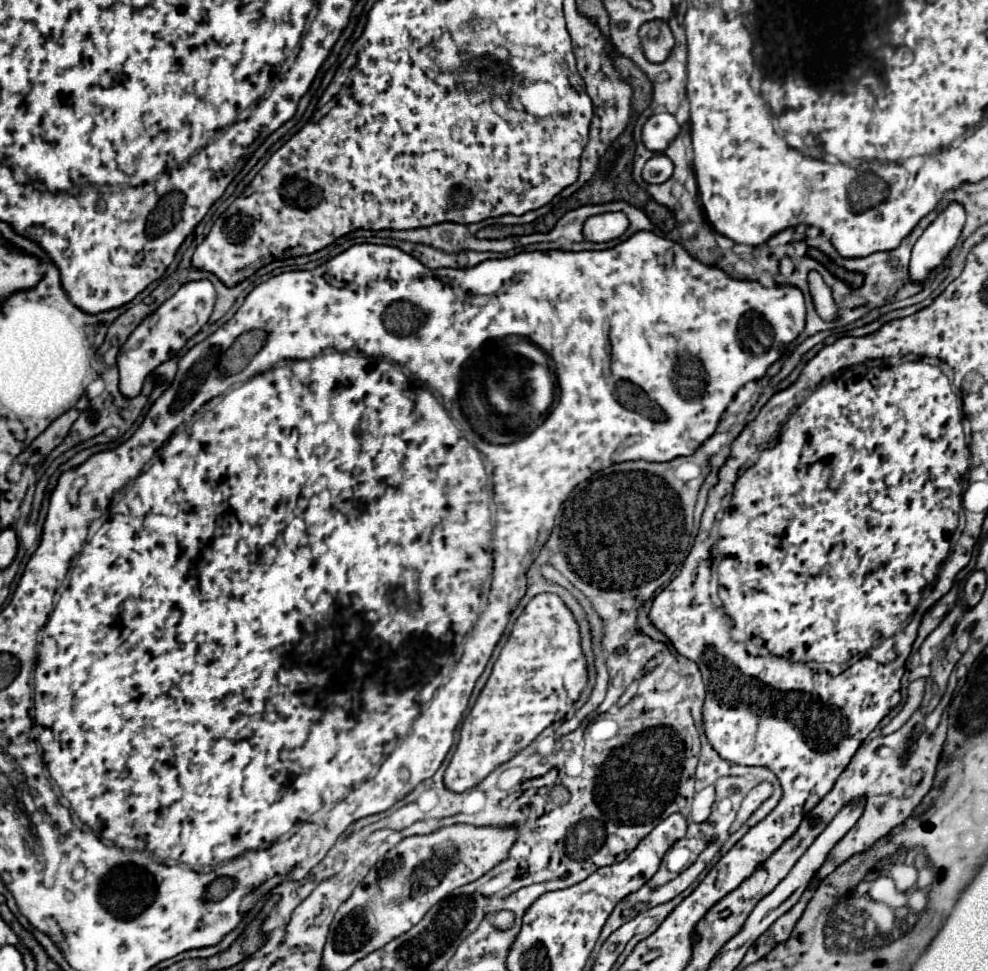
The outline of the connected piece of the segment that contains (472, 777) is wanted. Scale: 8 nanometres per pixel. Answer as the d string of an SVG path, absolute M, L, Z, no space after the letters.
M555 594L535 596L517 618L485 688L463 720L457 750L445 772L445 786L453 792L477 786L499 764L529 746L551 722L561 720L585 684L587 668L573 614Z

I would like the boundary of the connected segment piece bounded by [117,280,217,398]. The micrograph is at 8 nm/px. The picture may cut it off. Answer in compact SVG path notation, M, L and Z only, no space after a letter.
M197 280L183 284L175 296L171 296L167 302L163 302L153 314L149 314L137 330L129 336L129 340L123 344L117 366L119 366L119 390L125 398L133 398L141 392L143 380L163 362L177 356L177 352L187 344L189 338L193 338L203 324L209 320L215 304L215 288L209 280Z

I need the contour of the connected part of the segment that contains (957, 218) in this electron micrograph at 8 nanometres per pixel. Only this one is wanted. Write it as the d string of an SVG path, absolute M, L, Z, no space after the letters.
M951 202L921 234L911 254L911 280L923 282L927 274L937 268L951 248L957 244L965 220L961 220L961 204Z

